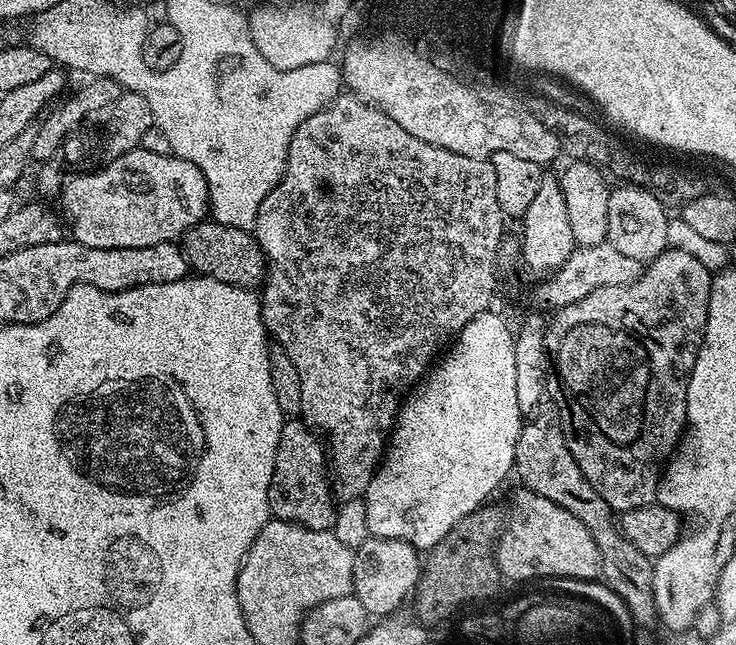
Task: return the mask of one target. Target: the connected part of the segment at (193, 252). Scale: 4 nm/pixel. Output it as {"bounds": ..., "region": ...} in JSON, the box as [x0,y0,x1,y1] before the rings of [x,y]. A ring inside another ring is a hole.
{"bounds":[182,218,266,290],"region":[[[205,218],[183,234],[182,247],[184,258],[193,273],[249,290],[255,289],[263,281],[266,271],[264,251],[249,229],[226,226]]]}

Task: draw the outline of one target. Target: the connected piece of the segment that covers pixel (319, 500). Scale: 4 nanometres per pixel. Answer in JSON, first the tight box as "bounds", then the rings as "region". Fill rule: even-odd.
{"bounds":[269,419,336,530],"region":[[[285,419],[274,458],[274,474],[270,478],[269,513],[278,520],[289,520],[314,530],[329,530],[336,523],[336,509],[321,437],[303,419]]]}

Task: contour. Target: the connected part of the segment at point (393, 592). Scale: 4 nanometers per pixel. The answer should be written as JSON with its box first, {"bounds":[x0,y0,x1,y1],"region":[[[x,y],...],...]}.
{"bounds":[351,534,422,618],"region":[[[369,534],[354,549],[354,574],[351,595],[366,606],[369,617],[384,618],[399,606],[400,602],[415,589],[420,581],[422,556],[415,545],[398,538],[386,538]]]}

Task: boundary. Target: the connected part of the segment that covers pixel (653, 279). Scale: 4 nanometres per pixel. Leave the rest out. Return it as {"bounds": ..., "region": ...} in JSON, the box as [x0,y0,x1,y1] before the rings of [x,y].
{"bounds":[546,246,713,513],"region":[[[669,246],[664,249],[664,252],[658,254],[656,258],[650,261],[650,263],[641,271],[640,277],[636,280],[632,280],[628,284],[618,284],[610,286],[602,286],[598,290],[594,290],[590,294],[586,294],[586,298],[582,298],[578,302],[573,304],[567,304],[566,307],[559,309],[555,313],[556,316],[546,328],[546,343],[548,345],[548,355],[550,357],[551,367],[554,369],[554,375],[551,377],[550,384],[555,390],[554,400],[562,400],[562,406],[568,406],[566,412],[560,412],[560,414],[566,414],[566,419],[562,421],[564,425],[564,434],[568,438],[568,449],[570,454],[578,462],[578,466],[582,470],[582,474],[586,478],[586,482],[590,482],[590,486],[594,486],[594,490],[598,490],[598,494],[602,494],[602,498],[615,510],[617,513],[625,512],[626,510],[634,510],[638,506],[646,506],[647,504],[656,503],[656,487],[660,485],[660,477],[662,475],[662,469],[665,467],[666,461],[671,457],[675,447],[680,442],[681,436],[684,435],[684,430],[687,425],[688,419],[686,418],[686,394],[688,393],[688,383],[692,377],[692,371],[694,370],[694,362],[698,358],[700,353],[700,347],[704,345],[704,335],[706,334],[706,326],[708,325],[708,307],[710,306],[710,286],[712,285],[713,273],[706,266],[702,266],[702,262],[698,262],[698,258],[694,258],[694,254],[690,254],[683,246]]]}

